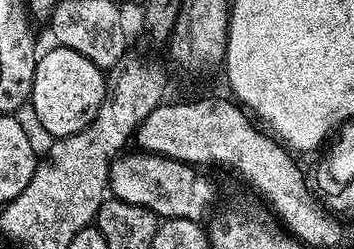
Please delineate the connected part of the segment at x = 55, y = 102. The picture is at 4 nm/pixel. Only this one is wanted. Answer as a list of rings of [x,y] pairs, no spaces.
[[[60,45],[54,49],[38,55],[29,106],[35,109],[36,120],[52,139],[69,138],[86,128],[97,116],[101,104],[108,101],[109,82],[104,71],[79,52]]]

